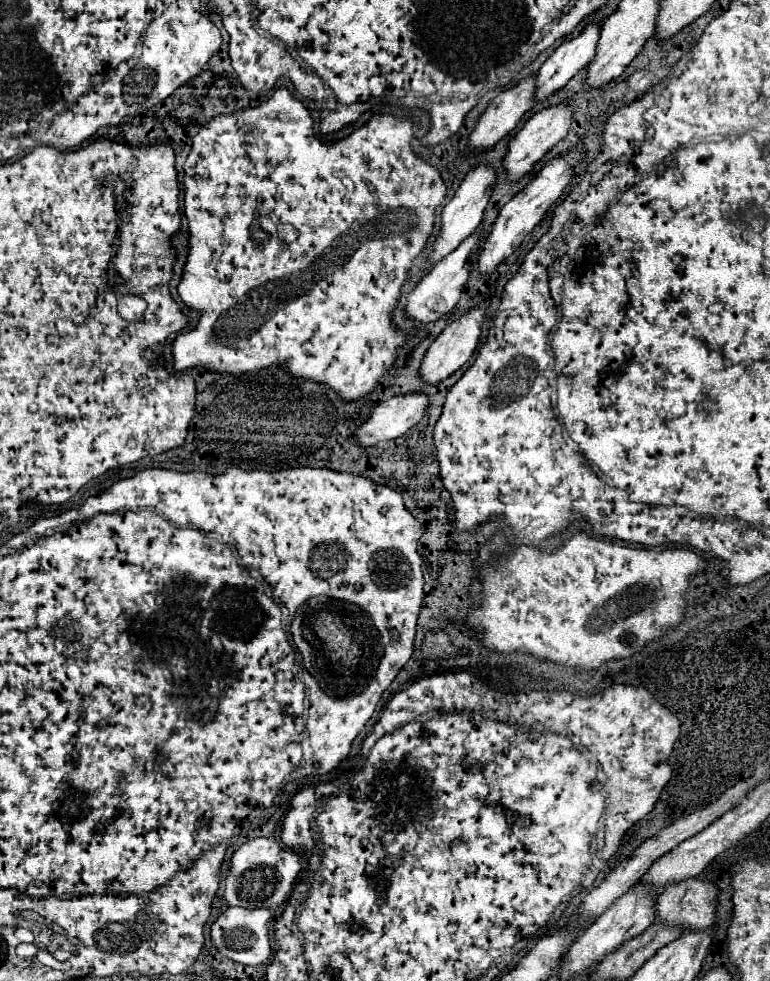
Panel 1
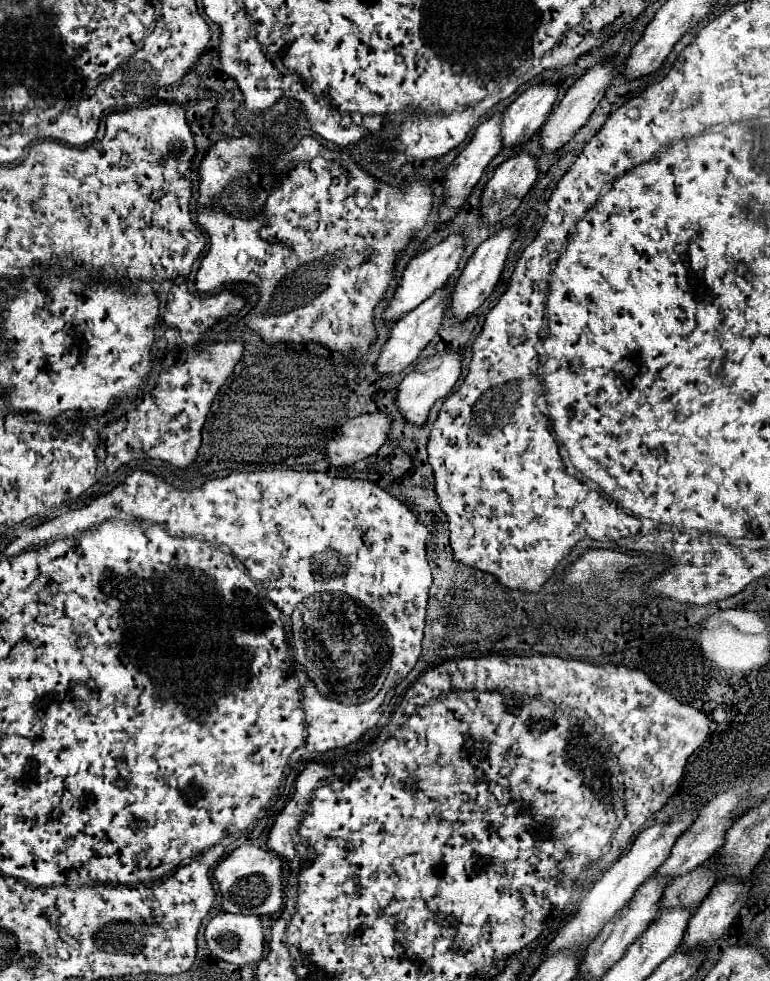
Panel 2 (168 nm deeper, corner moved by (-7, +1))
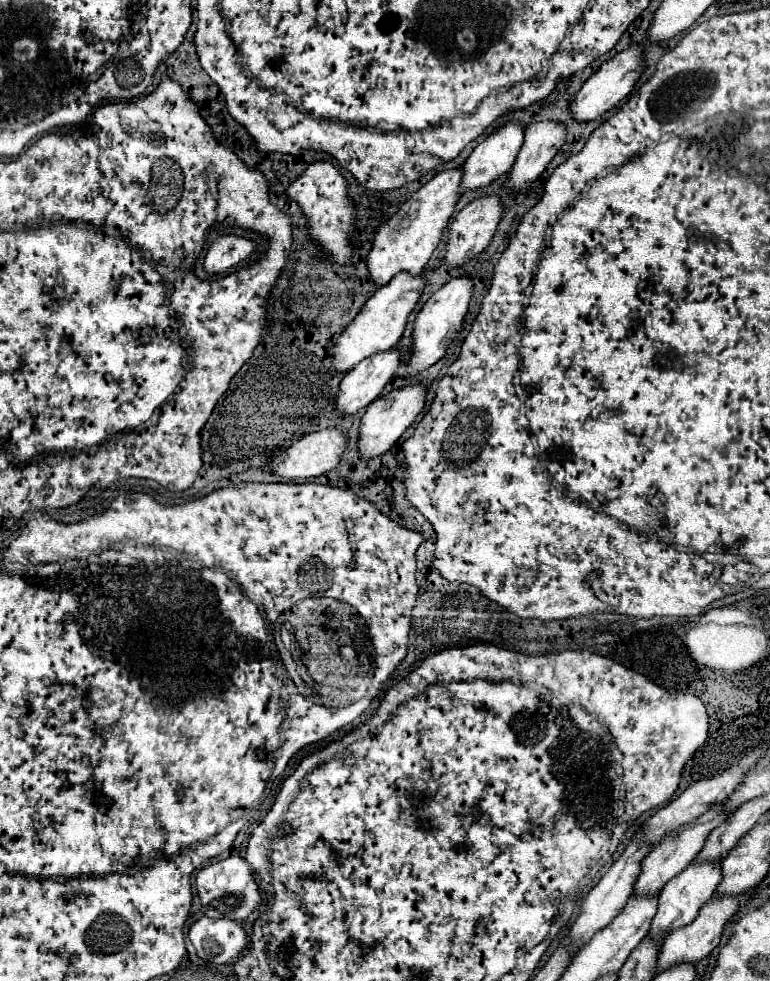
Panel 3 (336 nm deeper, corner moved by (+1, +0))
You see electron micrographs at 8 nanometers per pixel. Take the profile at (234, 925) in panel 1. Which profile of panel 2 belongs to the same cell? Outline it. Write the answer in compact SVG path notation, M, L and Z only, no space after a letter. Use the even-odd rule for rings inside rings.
M218 913L206 925L204 939L212 955L226 963L258 963L264 957L262 919L258 915Z

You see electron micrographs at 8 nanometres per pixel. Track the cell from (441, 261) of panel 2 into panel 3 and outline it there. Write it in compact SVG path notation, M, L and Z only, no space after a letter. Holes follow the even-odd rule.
M398 272L386 286L376 290L372 294L372 298L362 306L360 314L346 326L346 330L336 340L336 348L332 350L336 372L348 372L360 360L364 360L376 352L392 348L400 340L406 320L414 312L420 296L424 292L424 286L426 286L426 280L422 274L412 276L408 272Z

